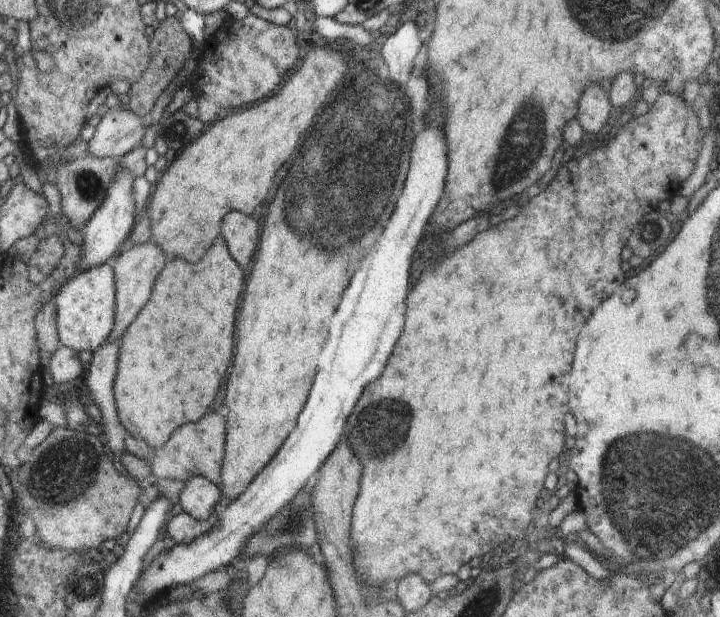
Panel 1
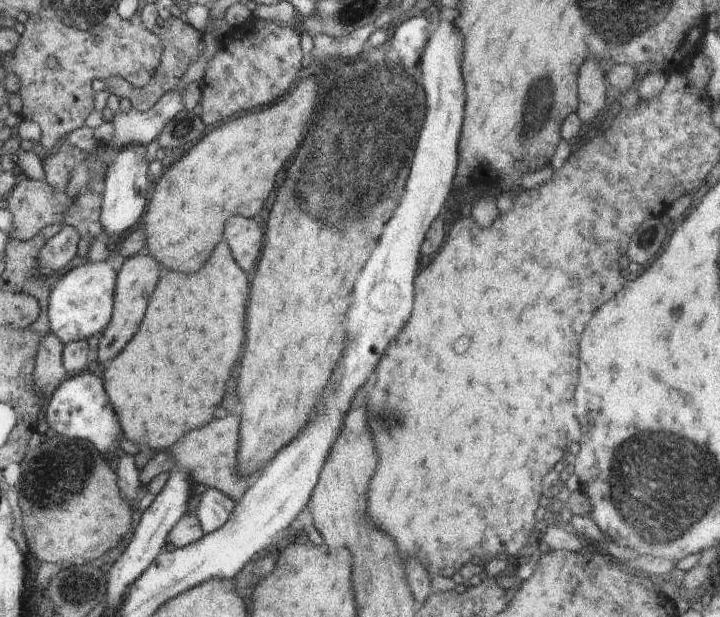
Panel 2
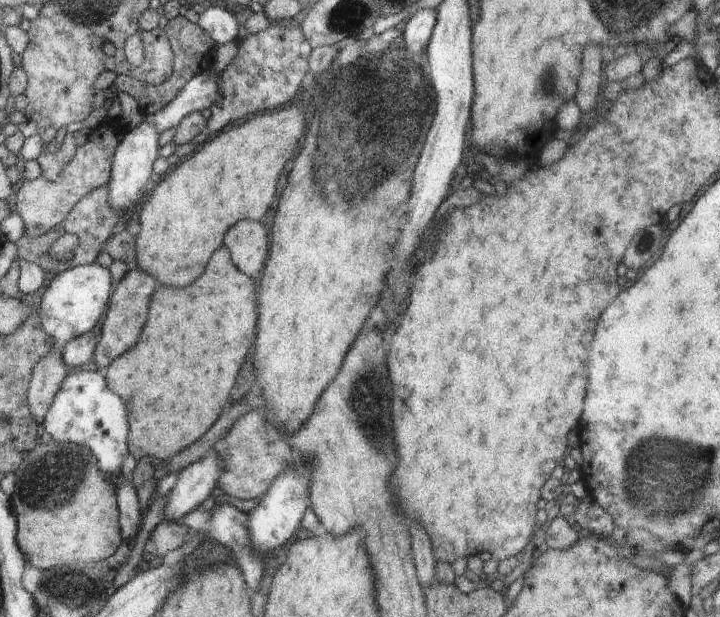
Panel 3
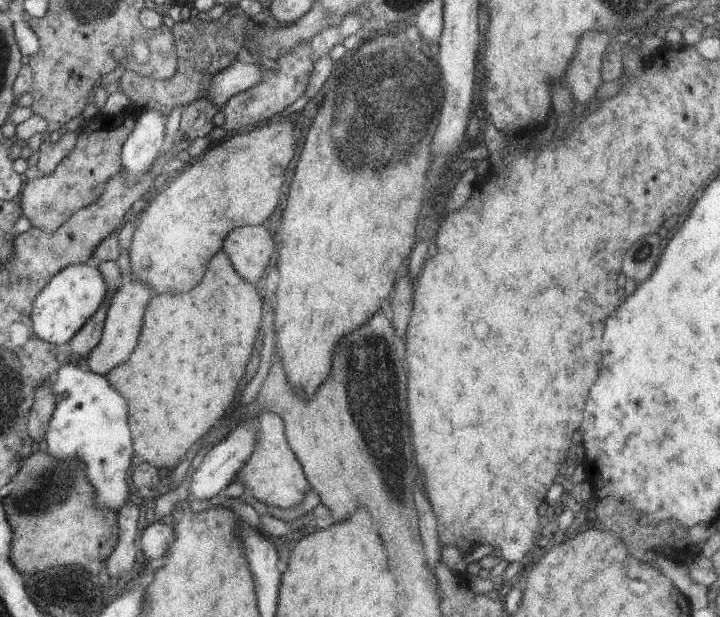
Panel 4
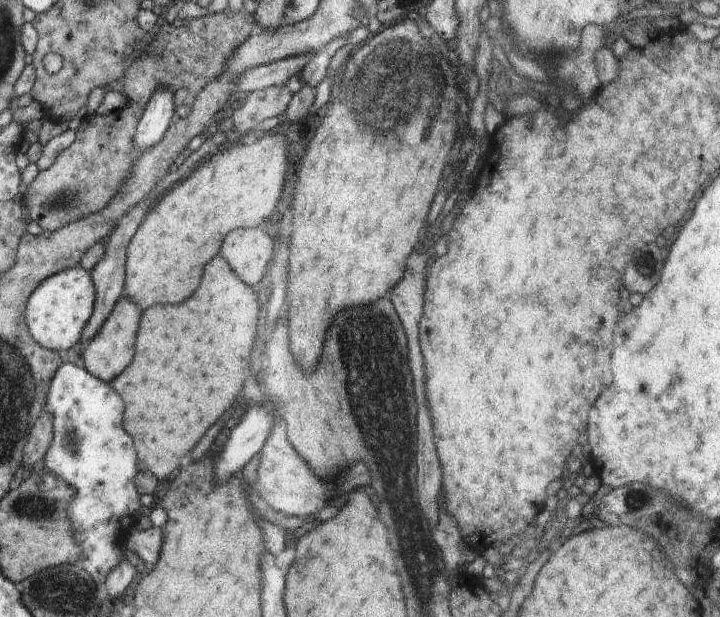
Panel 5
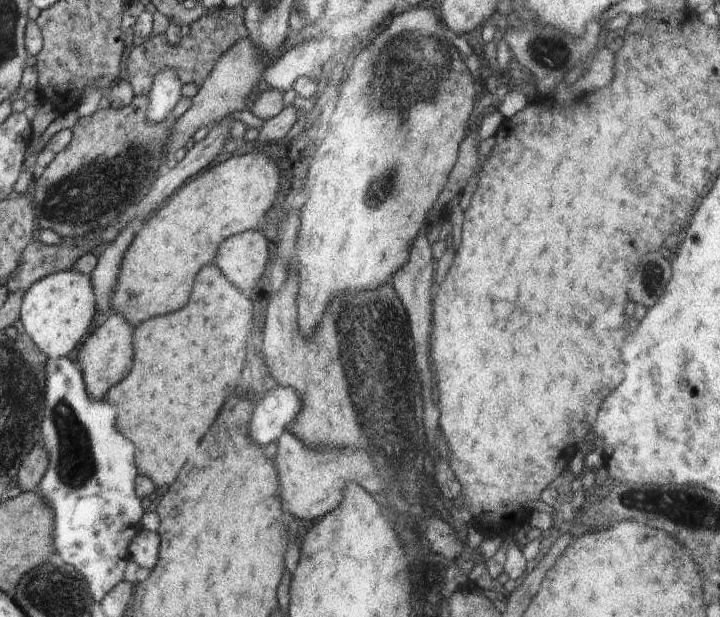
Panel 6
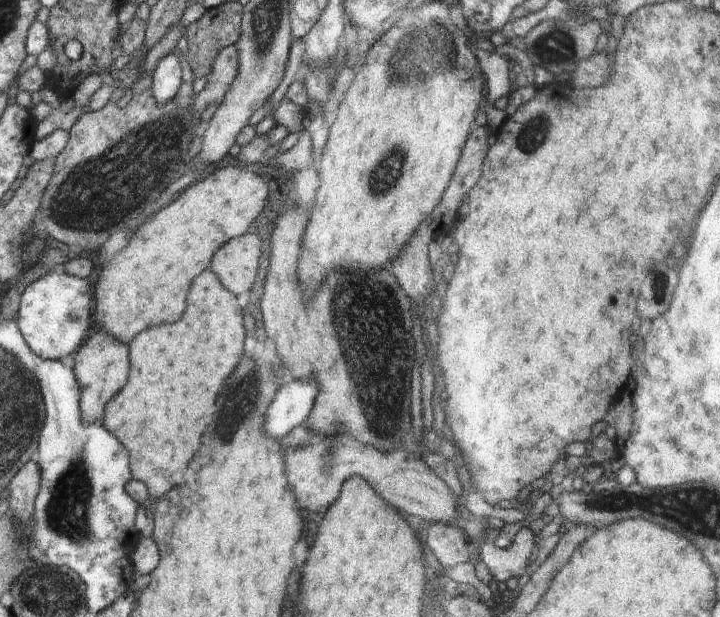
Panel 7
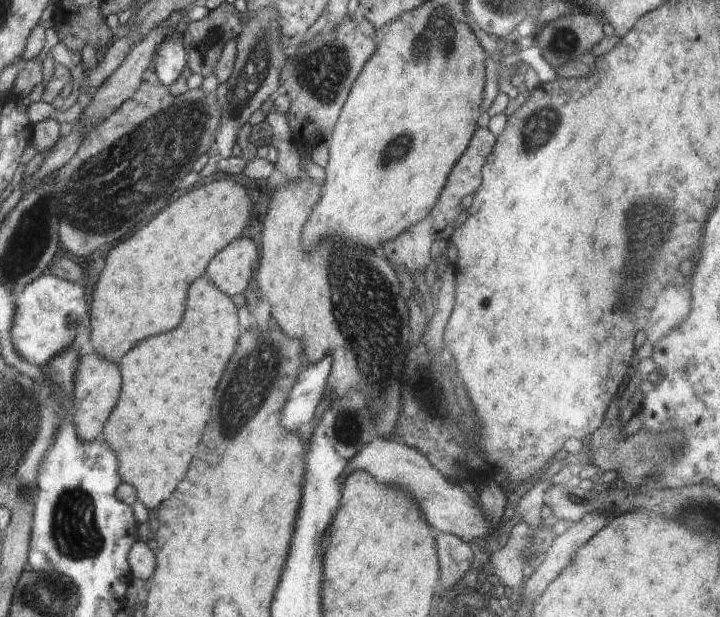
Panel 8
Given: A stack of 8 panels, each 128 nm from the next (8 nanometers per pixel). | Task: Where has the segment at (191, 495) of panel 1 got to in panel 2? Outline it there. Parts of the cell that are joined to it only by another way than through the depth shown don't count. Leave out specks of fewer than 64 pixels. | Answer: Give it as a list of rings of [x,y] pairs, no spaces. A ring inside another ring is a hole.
[[[208,487],[204,490],[195,510],[202,531],[212,533],[224,526],[234,506],[234,501],[217,488]]]

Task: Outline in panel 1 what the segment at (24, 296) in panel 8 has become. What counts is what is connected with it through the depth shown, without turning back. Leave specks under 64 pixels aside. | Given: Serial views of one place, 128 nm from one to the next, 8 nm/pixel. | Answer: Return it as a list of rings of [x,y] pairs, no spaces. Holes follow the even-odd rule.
[[[112,262],[86,268],[82,272],[64,279],[65,283],[55,296],[56,324],[60,345],[72,348],[78,353],[82,352],[82,350],[94,352],[95,349],[100,348],[106,342],[115,321],[115,276]]]

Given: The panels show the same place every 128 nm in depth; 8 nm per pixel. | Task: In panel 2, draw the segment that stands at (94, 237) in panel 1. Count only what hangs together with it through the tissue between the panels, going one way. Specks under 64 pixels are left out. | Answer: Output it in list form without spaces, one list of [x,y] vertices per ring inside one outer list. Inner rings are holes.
[[[135,145],[121,149],[116,157],[106,168],[105,177],[102,181],[101,214],[99,224],[101,230],[110,237],[122,237],[130,232],[142,214],[145,214],[148,200],[148,170],[149,163],[145,160],[145,147]]]

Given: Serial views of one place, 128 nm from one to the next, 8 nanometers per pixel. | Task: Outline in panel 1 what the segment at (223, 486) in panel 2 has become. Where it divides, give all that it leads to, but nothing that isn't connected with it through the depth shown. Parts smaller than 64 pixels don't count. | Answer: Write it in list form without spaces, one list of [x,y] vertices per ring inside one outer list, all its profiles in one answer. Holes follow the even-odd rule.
[[[206,414],[196,424],[184,424],[174,430],[170,440],[162,448],[152,448],[141,438],[126,436],[124,440],[126,451],[136,458],[146,460],[152,466],[153,480],[170,478],[182,482],[201,476],[220,486],[220,470],[224,462],[224,420],[218,414]]]

